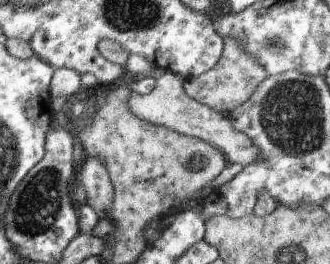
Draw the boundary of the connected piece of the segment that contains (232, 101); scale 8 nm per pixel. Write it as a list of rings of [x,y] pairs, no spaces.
[[[227,38],[224,40],[223,52],[219,62],[211,67],[209,72],[204,72],[201,76],[188,77],[183,82],[183,92],[195,100],[211,107],[224,115],[233,112],[241,104],[245,104],[251,94],[257,90],[257,86],[267,78],[265,68],[253,58],[249,52],[245,52],[245,42],[237,38]]]

